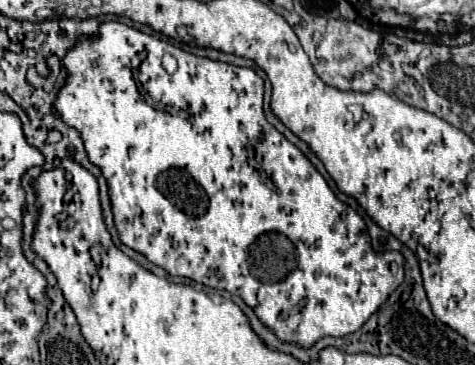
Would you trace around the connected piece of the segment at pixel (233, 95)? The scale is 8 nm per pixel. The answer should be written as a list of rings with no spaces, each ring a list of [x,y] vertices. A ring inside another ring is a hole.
[[[119,21],[103,23],[99,27],[99,37],[93,41],[79,39],[79,43],[65,55],[63,63],[69,71],[69,79],[57,95],[55,109],[67,125],[75,127],[81,133],[89,161],[95,163],[101,169],[103,177],[107,179],[111,207],[115,215],[115,227],[119,231],[121,241],[127,247],[145,255],[153,265],[165,269],[173,277],[175,275],[189,277],[207,287],[225,289],[233,295],[239,295],[255,311],[255,315],[269,329],[275,331],[275,335],[281,341],[293,341],[293,343],[299,343],[301,347],[309,347],[317,339],[327,337],[327,335],[343,337],[343,335],[355,333],[379,309],[379,305],[385,303],[389,293],[395,291],[395,287],[403,281],[403,255],[397,251],[375,253],[369,243],[365,221],[349,205],[341,203],[333,195],[327,181],[309,163],[309,159],[265,119],[263,79],[253,69],[233,67],[227,63],[219,63],[219,61],[211,61],[211,59],[185,53],[179,47],[173,47],[153,35],[145,35]],[[165,53],[171,53],[179,63],[179,69],[173,75],[169,75],[161,67],[161,57]],[[145,93],[151,99],[151,105],[145,101]]]

